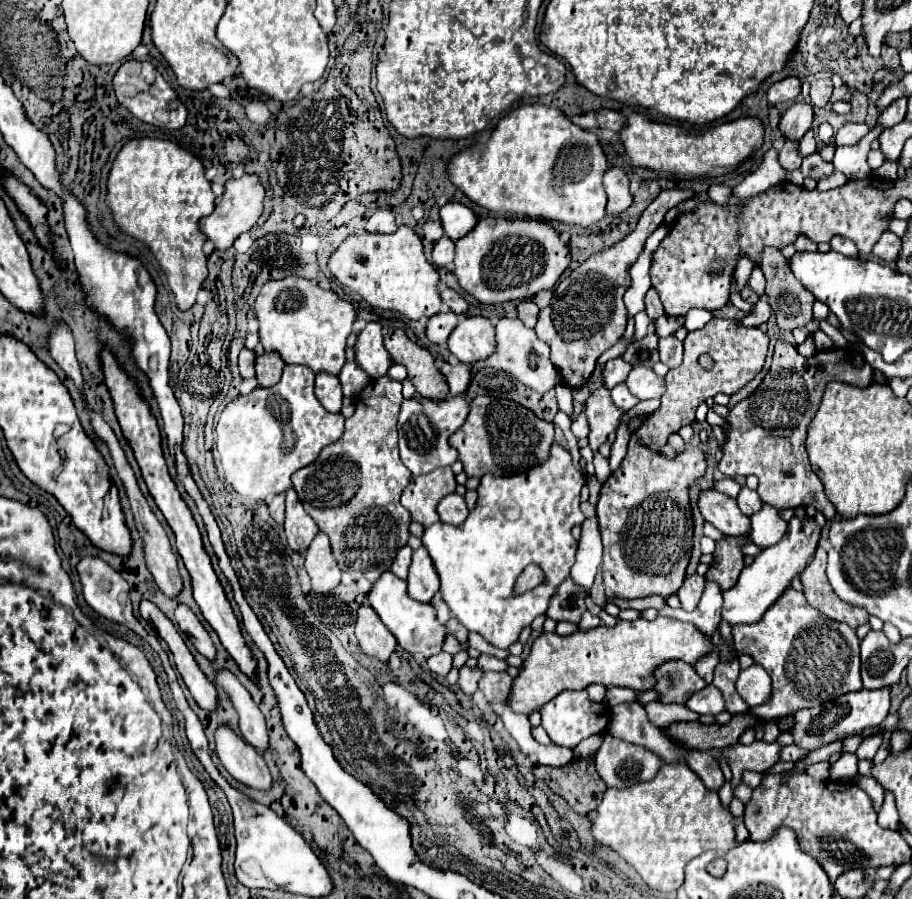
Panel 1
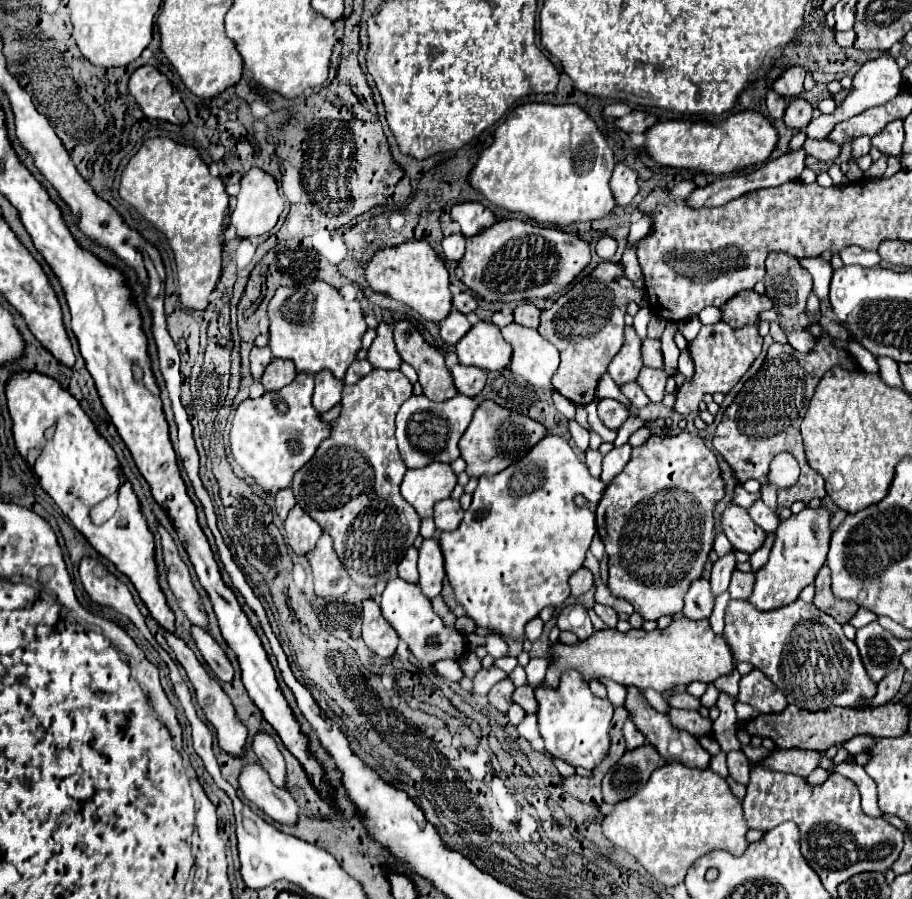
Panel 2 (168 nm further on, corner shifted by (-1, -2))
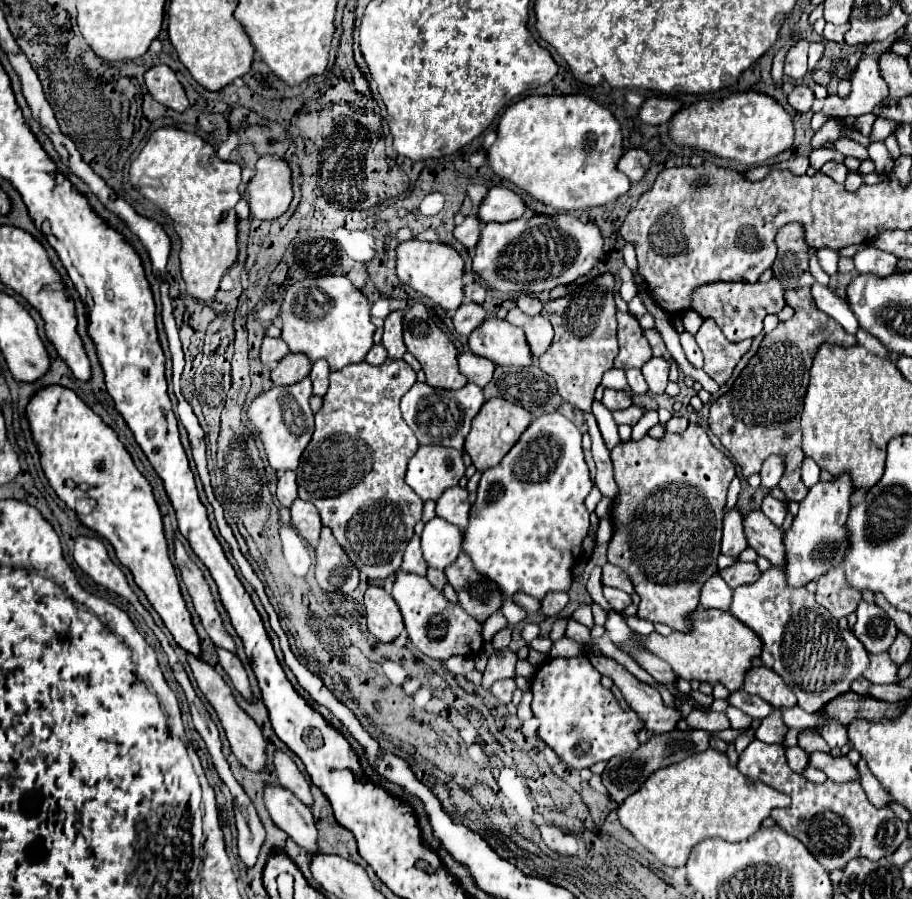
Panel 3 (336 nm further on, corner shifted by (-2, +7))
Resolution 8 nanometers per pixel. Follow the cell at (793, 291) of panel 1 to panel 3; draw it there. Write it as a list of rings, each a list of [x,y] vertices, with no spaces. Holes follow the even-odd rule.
[[[801,223],[783,225],[777,233],[777,259],[773,263],[773,273],[783,285],[783,289],[799,289],[813,285],[815,279],[809,273],[809,247],[803,239]]]

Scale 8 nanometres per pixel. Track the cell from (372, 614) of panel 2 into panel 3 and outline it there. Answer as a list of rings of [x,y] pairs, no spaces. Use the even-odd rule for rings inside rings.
[[[371,585],[365,591],[365,609],[367,609],[367,627],[383,643],[393,641],[403,631],[403,617],[395,599],[377,585]]]

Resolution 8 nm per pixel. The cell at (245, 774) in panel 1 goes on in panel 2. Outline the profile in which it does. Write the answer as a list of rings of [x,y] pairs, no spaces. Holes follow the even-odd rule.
[[[244,764],[238,774],[238,784],[244,796],[254,802],[264,814],[268,814],[274,822],[294,824],[298,818],[298,804],[288,794],[288,790],[272,784],[268,772],[258,764]]]

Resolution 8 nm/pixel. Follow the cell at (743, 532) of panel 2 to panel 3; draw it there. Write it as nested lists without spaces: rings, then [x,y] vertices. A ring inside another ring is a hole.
[[[751,511],[745,515],[745,535],[749,547],[753,547],[761,557],[769,559],[775,567],[785,563],[783,531],[775,527],[761,511]]]

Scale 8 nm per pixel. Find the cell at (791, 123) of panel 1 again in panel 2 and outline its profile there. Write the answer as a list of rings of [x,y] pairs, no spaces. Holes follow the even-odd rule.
[[[794,98],[794,100],[788,104],[786,114],[784,114],[784,124],[786,124],[786,128],[804,132],[806,126],[808,126],[808,122],[812,120],[812,112],[814,112],[814,108],[812,108],[812,104],[810,104],[808,100],[804,100],[804,98]]]

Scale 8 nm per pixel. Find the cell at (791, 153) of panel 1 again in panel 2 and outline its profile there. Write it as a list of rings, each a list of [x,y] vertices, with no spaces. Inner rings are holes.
[[[806,138],[802,150],[806,152],[806,156],[814,156],[818,160],[836,160],[836,156],[840,154],[840,148],[830,140],[810,140],[810,138]]]

